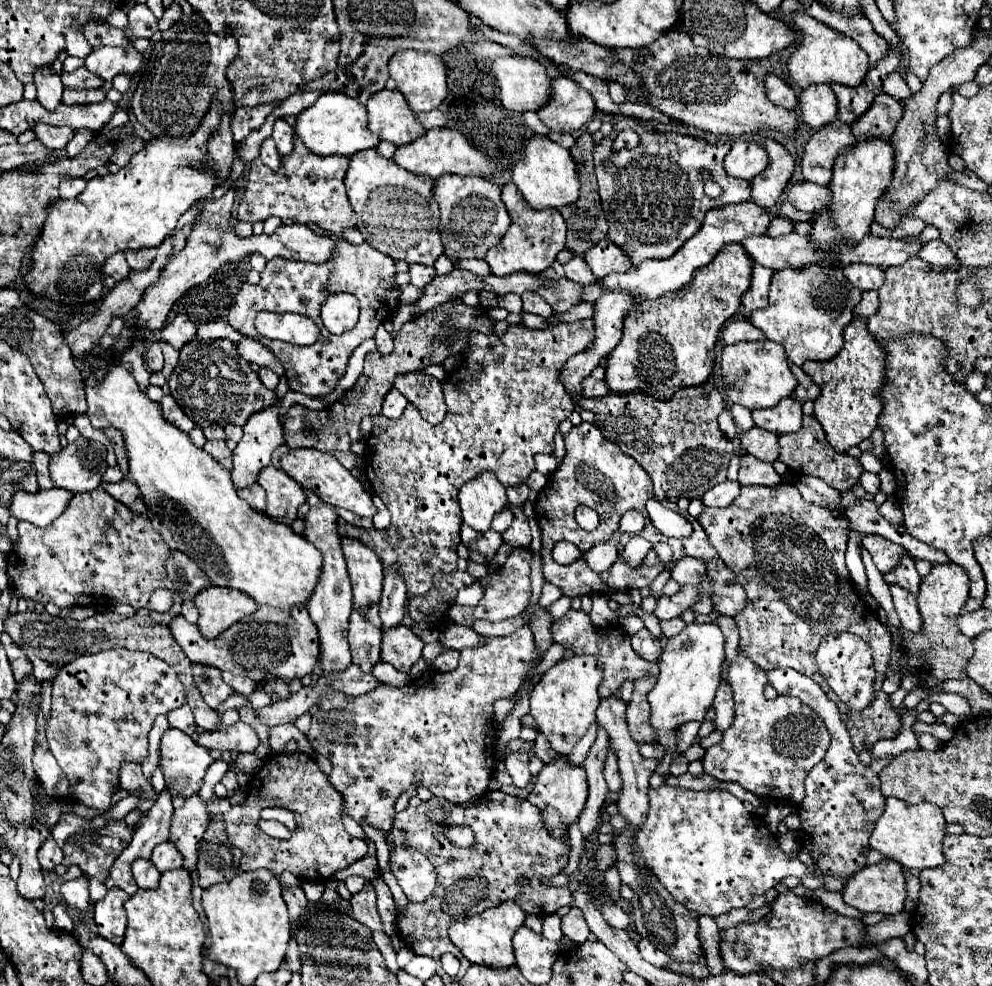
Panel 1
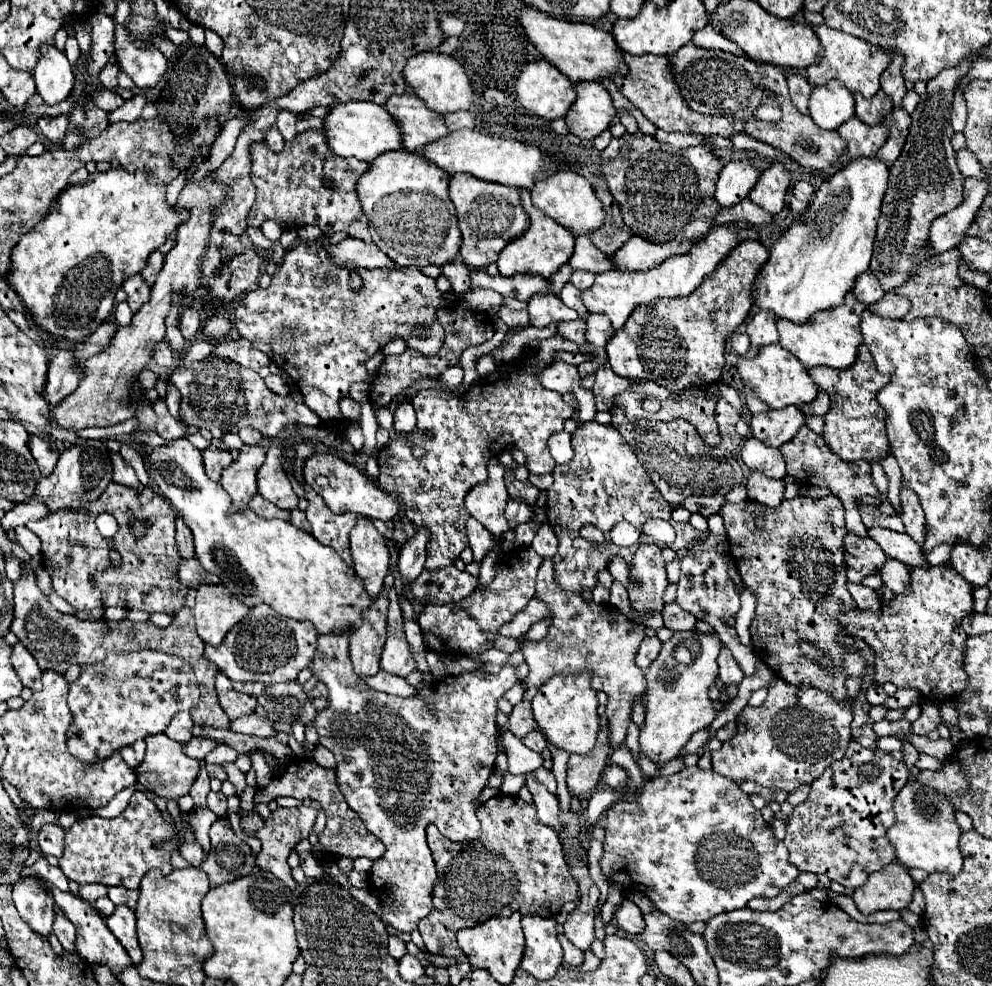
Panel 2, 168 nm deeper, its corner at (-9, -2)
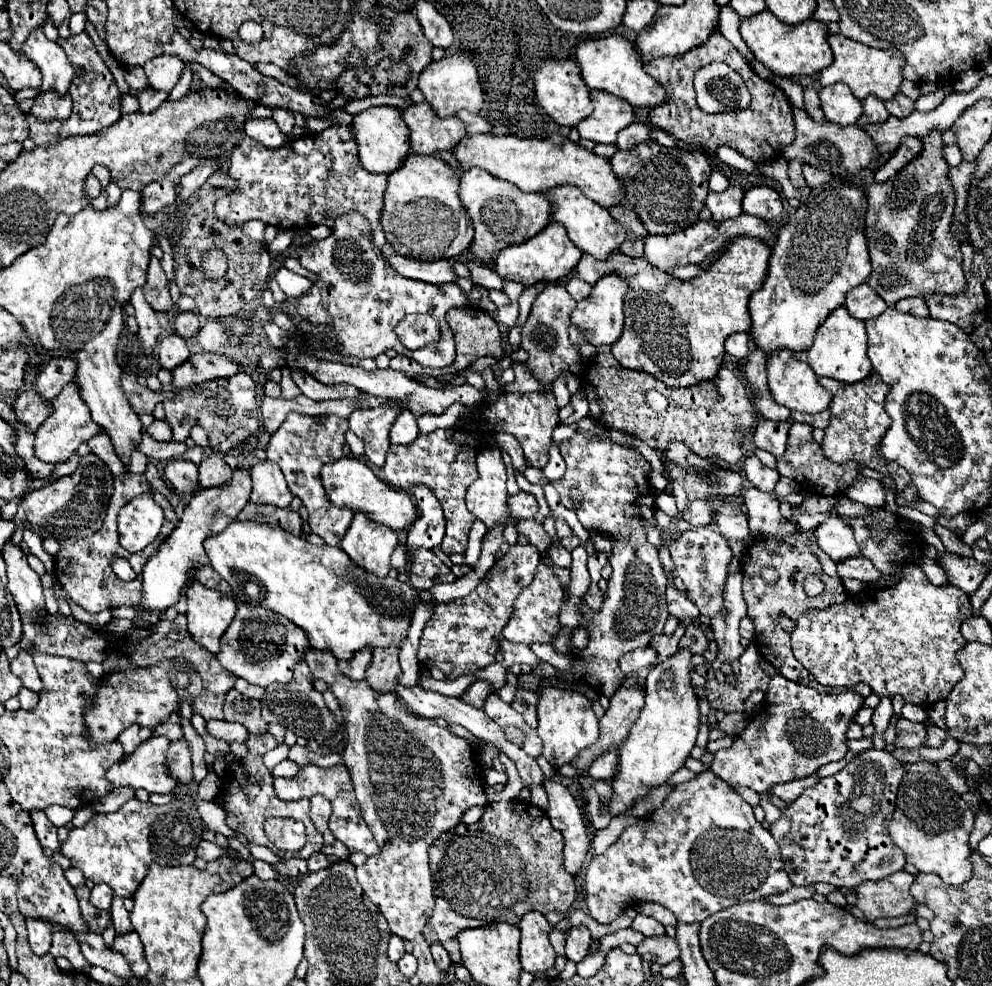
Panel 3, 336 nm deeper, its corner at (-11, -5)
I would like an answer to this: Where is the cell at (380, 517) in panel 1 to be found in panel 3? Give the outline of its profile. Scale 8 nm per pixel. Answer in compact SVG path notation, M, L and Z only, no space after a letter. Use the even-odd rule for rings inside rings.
M365 647L353 655L353 659L341 659L339 669L349 679L365 679L365 673L371 663L371 647Z

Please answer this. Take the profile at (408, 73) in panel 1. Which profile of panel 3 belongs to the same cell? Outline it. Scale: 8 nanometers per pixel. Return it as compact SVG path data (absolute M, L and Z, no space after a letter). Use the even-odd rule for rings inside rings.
M449 55L439 61L431 61L419 75L419 89L425 95L425 101L439 117L457 115L461 109L479 113L483 107L483 89L479 85L479 75L475 63L465 55Z

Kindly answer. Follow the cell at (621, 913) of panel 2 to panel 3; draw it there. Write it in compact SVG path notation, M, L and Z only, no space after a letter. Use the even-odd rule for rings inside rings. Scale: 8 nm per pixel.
M637 913L637 917L631 923L631 929L643 933L645 937L661 937L665 933L665 927L661 923L657 923L655 919L651 919L643 913Z

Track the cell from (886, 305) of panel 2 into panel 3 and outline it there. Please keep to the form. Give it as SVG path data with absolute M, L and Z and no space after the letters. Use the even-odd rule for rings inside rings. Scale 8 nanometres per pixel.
M909 297L909 299L897 301L893 307L895 309L901 309L901 313L911 313L915 317L929 317L927 305L925 305L923 297Z

